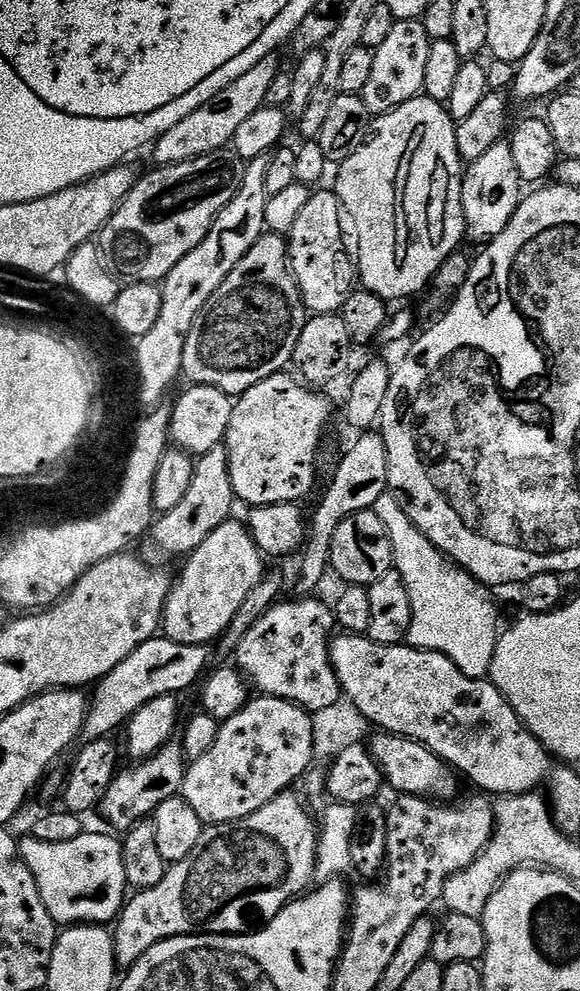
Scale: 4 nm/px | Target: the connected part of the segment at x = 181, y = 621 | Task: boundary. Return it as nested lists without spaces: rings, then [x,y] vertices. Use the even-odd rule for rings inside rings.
[[[230,518],[202,546],[187,557],[180,577],[175,577],[172,593],[164,607],[162,632],[167,639],[183,644],[203,644],[219,641],[234,622],[242,602],[249,596],[266,573],[266,557],[254,542],[247,523]]]

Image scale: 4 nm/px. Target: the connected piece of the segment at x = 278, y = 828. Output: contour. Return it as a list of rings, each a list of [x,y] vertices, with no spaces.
[[[292,790],[283,792],[281,796],[274,797],[266,806],[262,806],[262,810],[250,814],[245,820],[238,820],[235,824],[214,824],[205,827],[198,846],[194,846],[192,855],[189,856],[187,860],[171,865],[160,883],[152,889],[137,891],[135,895],[125,903],[124,908],[120,911],[120,915],[114,924],[114,950],[116,951],[117,965],[124,970],[133,968],[142,958],[142,954],[146,954],[146,950],[150,950],[150,946],[158,946],[158,942],[169,940],[175,936],[199,936],[201,934],[231,936],[233,934],[244,934],[249,930],[256,930],[267,924],[269,920],[273,920],[274,917],[284,909],[285,904],[290,904],[293,900],[297,899],[297,897],[309,887],[309,885],[307,886],[308,883],[313,883],[316,874],[317,839],[317,821],[313,819],[307,811],[301,797]]]

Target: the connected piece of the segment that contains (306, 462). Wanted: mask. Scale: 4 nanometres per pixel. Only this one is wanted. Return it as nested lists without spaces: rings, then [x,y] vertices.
[[[277,374],[250,386],[250,390],[240,393],[232,405],[226,437],[230,482],[236,491],[237,501],[245,500],[248,506],[294,504],[303,501],[303,496],[310,495],[316,484],[315,460],[320,452],[320,443],[324,440],[324,431],[332,420],[332,404],[316,393],[319,391],[301,383],[295,375],[288,375]]]

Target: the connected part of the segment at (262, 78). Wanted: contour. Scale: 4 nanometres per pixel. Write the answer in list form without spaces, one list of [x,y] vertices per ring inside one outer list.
[[[273,54],[262,58],[258,66],[250,66],[242,78],[234,78],[230,86],[226,86],[210,102],[198,106],[194,114],[190,114],[178,126],[170,126],[166,134],[157,138],[151,149],[152,156],[157,165],[181,164],[187,160],[193,160],[199,156],[205,156],[211,152],[219,152],[227,149],[233,143],[238,132],[238,126],[246,122],[248,118],[259,108],[266,105],[266,94],[273,84],[276,75],[282,72],[279,55]]]

